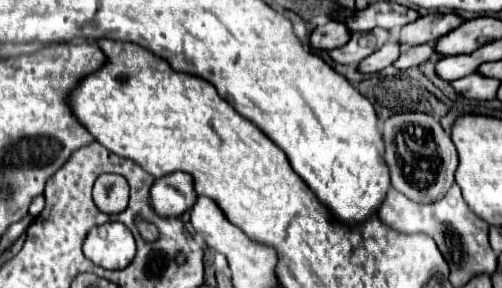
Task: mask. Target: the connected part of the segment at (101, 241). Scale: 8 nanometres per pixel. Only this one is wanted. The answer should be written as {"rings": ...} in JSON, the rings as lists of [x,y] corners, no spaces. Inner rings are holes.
{"rings":[[[106,222],[92,228],[84,240],[84,256],[106,270],[122,270],[134,258],[132,232],[120,222]]]}

